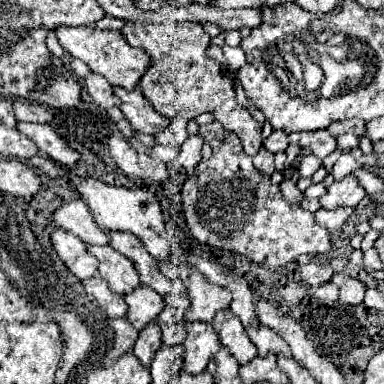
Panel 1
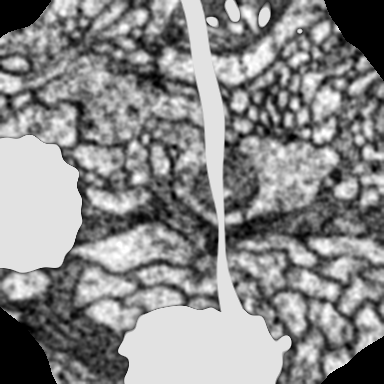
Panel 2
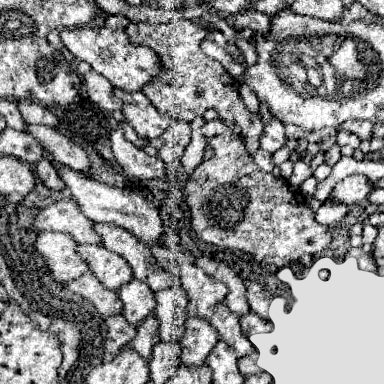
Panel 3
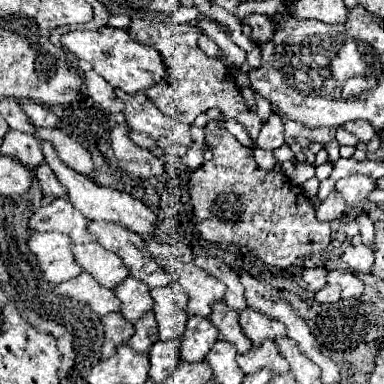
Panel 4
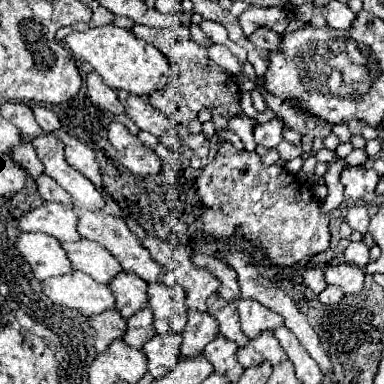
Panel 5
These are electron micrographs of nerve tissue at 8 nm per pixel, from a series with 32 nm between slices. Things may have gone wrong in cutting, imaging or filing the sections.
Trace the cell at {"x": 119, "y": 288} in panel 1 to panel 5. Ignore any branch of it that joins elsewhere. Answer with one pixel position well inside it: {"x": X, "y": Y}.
{"x": 85, "y": 256}

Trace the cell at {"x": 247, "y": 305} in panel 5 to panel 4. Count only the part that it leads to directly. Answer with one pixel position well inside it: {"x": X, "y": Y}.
{"x": 259, "y": 328}

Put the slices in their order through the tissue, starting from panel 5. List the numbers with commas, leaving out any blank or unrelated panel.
5, 4, 3, 2, 1

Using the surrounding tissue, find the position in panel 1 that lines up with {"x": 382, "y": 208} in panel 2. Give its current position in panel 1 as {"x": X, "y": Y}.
{"x": 332, "y": 310}

